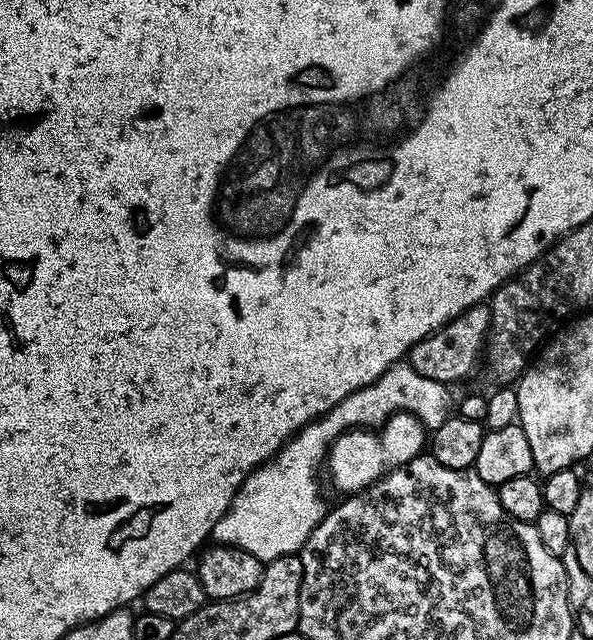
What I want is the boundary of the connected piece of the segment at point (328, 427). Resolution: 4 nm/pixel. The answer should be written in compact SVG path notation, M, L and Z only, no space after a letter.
M409 362L393 363L376 381L364 385L364 389L356 389L356 393L344 397L329 413L302 427L271 459L250 472L238 486L224 517L216 521L213 542L244 549L244 553L252 553L263 565L285 555L299 554L312 529L316 529L328 510L328 503L322 500L318 474L323 474L326 455L336 437L355 429L377 429L401 411L415 415L427 432L432 433L452 417L456 399L450 396L450 391L445 383L420 377Z

